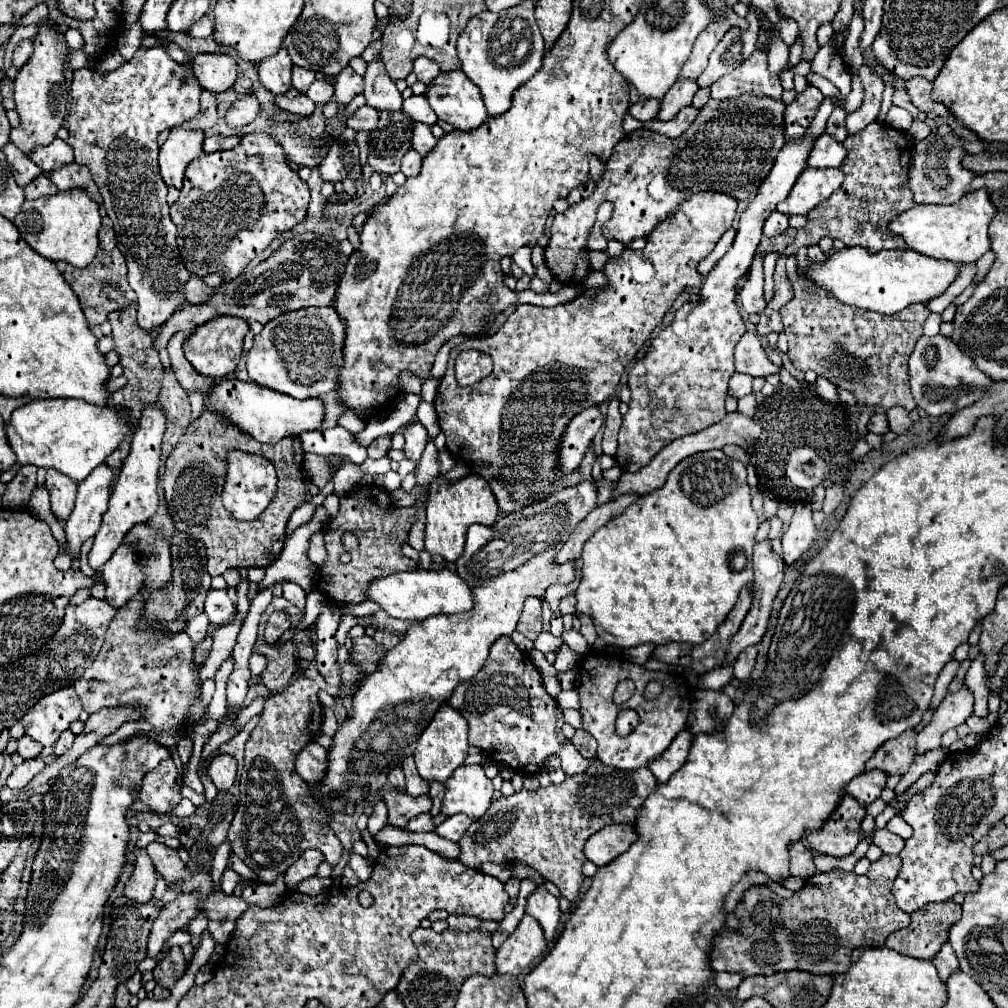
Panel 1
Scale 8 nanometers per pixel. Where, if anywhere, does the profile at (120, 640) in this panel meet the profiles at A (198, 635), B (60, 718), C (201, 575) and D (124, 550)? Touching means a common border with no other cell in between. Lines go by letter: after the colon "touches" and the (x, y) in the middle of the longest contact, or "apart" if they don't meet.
A: touches (189, 638)
B: touches (78, 696)
C: touches (149, 632)
D: touches (128, 601)

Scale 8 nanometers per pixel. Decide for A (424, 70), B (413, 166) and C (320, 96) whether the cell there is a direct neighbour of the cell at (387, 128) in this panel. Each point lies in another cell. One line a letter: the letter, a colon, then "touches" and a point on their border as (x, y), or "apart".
A: apart
B: touches (402, 157)
C: apart

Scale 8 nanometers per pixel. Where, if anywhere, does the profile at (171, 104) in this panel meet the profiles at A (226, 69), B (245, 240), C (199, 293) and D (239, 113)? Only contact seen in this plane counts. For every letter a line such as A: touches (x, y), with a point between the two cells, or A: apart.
A: touches (195, 76)
B: touches (176, 241)
C: touches (183, 287)
D: apart

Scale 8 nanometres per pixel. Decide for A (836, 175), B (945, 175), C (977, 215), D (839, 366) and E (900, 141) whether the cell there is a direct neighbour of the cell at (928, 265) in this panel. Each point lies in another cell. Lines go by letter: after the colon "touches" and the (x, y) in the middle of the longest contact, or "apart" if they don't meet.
A: apart
B: apart
C: touches (932, 257)
D: touches (854, 305)
E: touches (875, 251)

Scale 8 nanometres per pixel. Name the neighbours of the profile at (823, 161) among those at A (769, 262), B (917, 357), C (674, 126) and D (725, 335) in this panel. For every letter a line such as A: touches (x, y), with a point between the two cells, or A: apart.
A: apart
B: apart
C: apart
D: touches (810, 151)

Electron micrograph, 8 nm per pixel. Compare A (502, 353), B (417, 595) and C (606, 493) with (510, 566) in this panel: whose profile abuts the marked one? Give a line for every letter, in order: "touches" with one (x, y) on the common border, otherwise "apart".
A: touches (518, 509)
B: touches (460, 611)
C: touches (597, 490)

